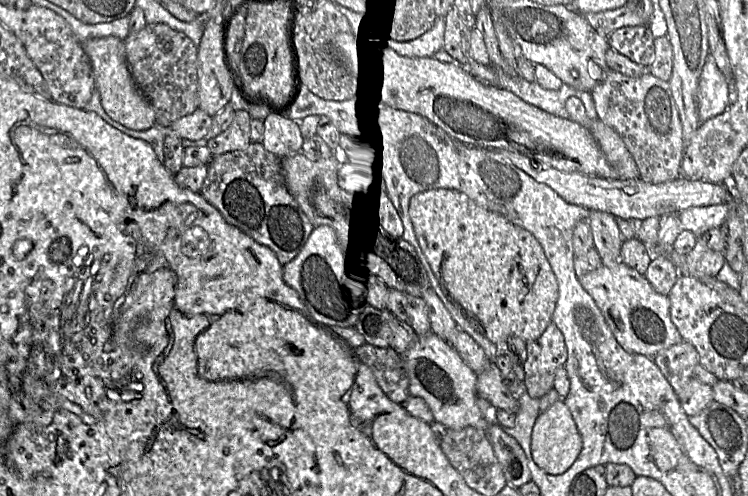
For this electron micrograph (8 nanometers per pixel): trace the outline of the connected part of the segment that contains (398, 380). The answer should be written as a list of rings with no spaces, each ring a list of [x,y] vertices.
[[[364,343],[354,349],[354,353],[370,368],[388,399],[401,404],[409,397],[406,367],[402,357],[393,348],[379,348]]]

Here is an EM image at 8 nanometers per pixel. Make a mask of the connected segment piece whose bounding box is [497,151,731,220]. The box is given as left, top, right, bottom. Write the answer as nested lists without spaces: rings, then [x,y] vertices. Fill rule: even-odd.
[[[497,152],[535,181],[549,186],[567,203],[584,207],[590,211],[607,212],[616,218],[625,220],[663,217],[691,207],[726,204],[731,198],[728,188],[721,183],[689,180],[681,177],[660,184],[645,182],[640,177],[628,180],[604,179],[579,172],[563,172],[555,168],[544,167],[543,164],[518,153]]]

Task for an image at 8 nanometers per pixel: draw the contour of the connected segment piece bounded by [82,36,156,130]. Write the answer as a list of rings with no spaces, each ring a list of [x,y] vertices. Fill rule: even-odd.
[[[115,36],[91,38],[82,43],[89,57],[105,112],[115,121],[133,130],[148,130],[156,123],[155,111],[136,87],[131,76],[125,53],[124,40]]]

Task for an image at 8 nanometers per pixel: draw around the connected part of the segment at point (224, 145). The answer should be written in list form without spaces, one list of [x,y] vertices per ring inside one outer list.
[[[236,110],[231,125],[216,137],[206,140],[206,147],[213,157],[248,147],[251,143],[251,121],[247,110]]]

